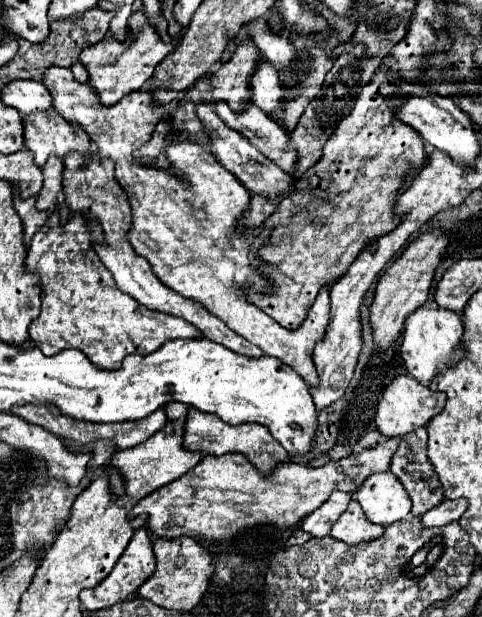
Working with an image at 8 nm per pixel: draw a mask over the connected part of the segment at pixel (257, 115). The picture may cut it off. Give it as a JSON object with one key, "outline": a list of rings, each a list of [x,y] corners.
{"outline":[[[221,100],[213,104],[213,110],[221,120],[225,120],[225,124],[229,124],[229,128],[243,132],[281,170],[291,172],[297,166],[297,152],[293,152],[293,148],[287,148],[289,134],[265,112],[261,112],[261,108],[257,108],[253,102],[245,104],[241,112],[233,112]]]}

